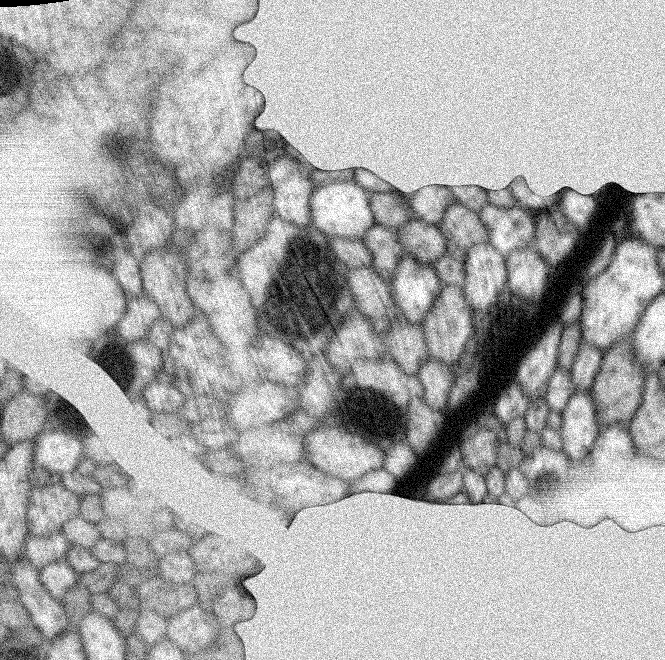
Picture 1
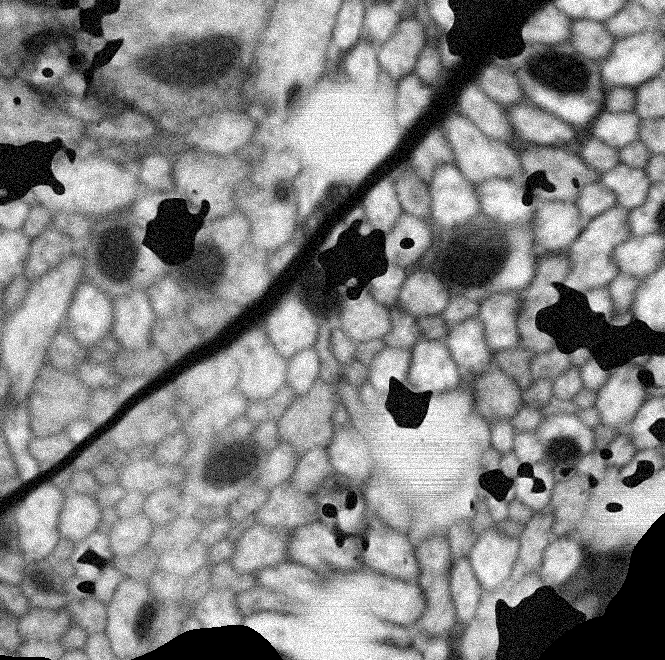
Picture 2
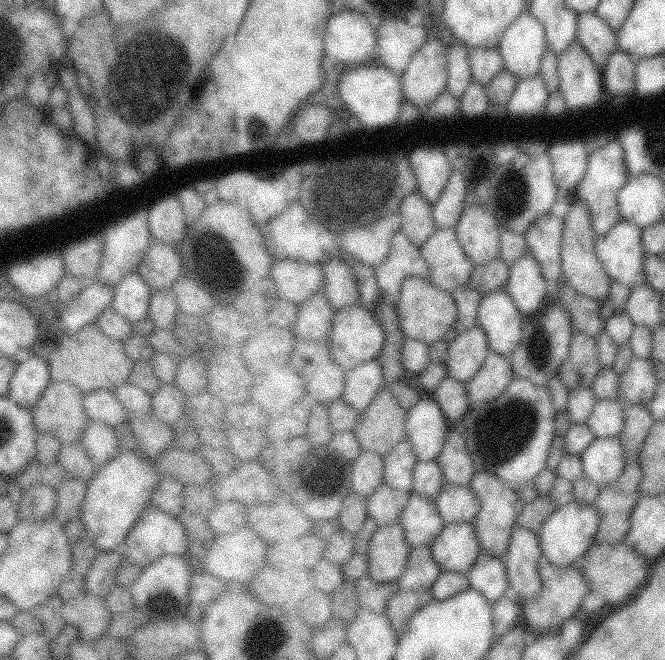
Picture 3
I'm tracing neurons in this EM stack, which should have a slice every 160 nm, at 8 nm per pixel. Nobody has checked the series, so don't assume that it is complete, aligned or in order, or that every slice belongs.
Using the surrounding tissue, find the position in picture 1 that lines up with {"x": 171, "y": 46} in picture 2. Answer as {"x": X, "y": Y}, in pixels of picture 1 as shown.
{"x": 86, "y": 133}

